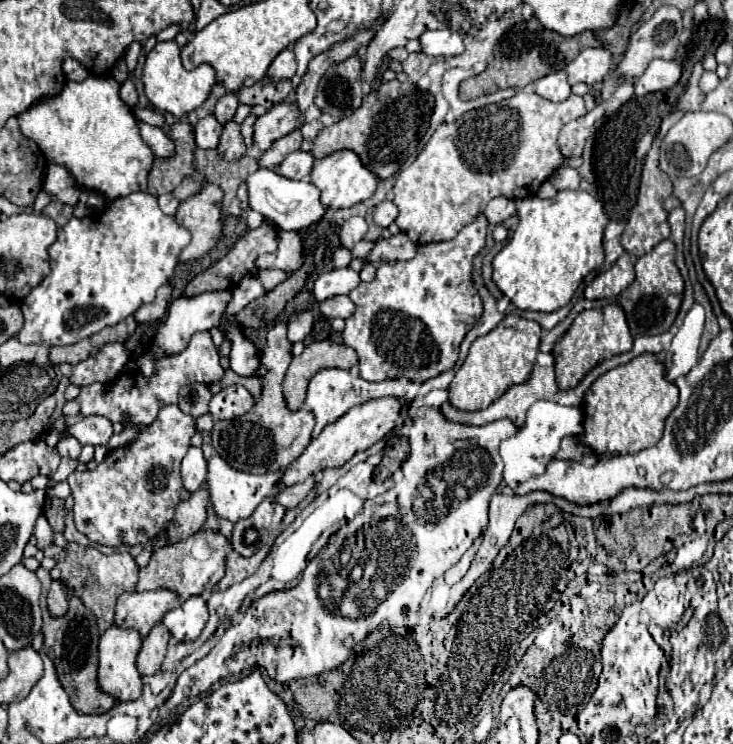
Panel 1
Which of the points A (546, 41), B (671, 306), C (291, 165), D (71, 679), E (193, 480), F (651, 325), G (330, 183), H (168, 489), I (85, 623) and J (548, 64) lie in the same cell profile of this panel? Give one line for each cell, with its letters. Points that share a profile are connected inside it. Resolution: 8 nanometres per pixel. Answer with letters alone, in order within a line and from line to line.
A J
B F
C
D I
E
G
H

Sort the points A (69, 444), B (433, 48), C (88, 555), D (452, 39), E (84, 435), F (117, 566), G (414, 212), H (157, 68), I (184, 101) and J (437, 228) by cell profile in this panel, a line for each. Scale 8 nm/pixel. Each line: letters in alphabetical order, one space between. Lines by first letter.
A
B D
C F
E
G J
H I

